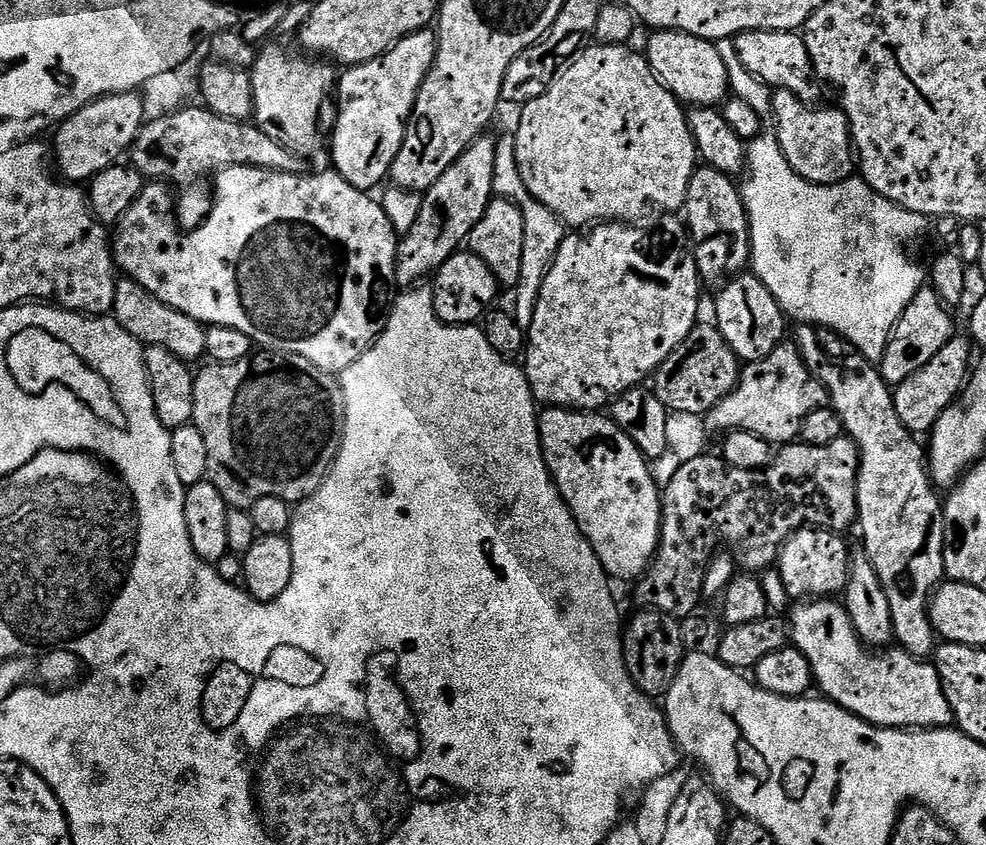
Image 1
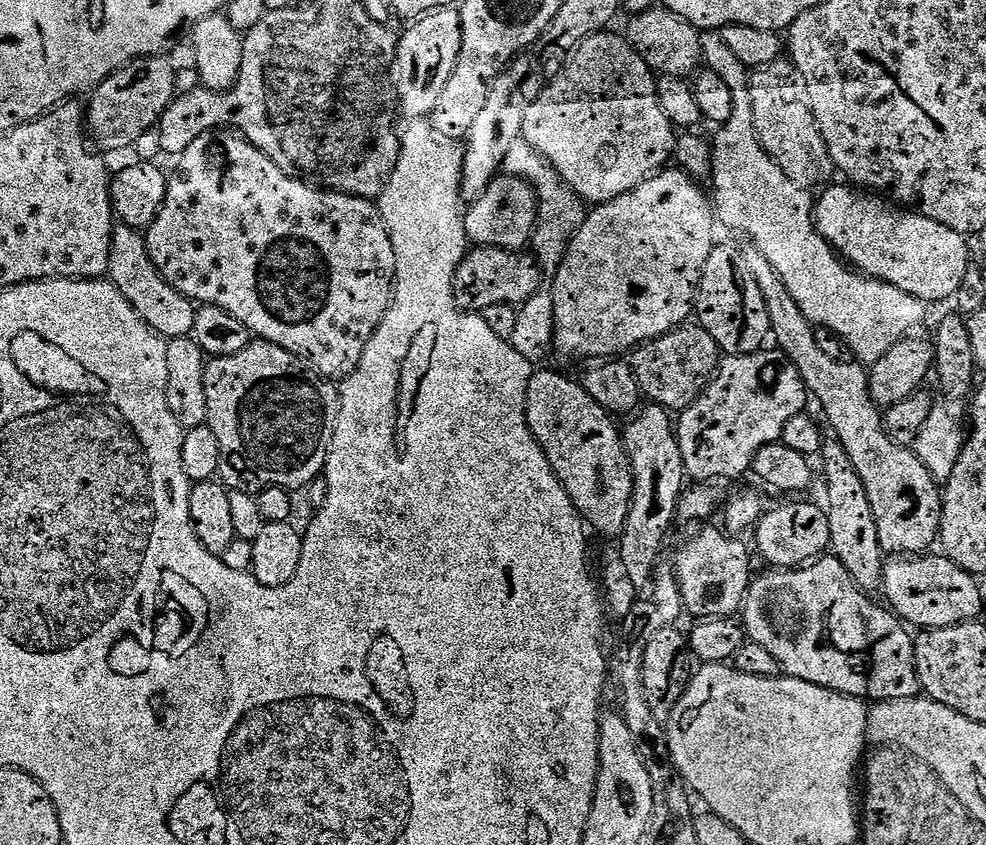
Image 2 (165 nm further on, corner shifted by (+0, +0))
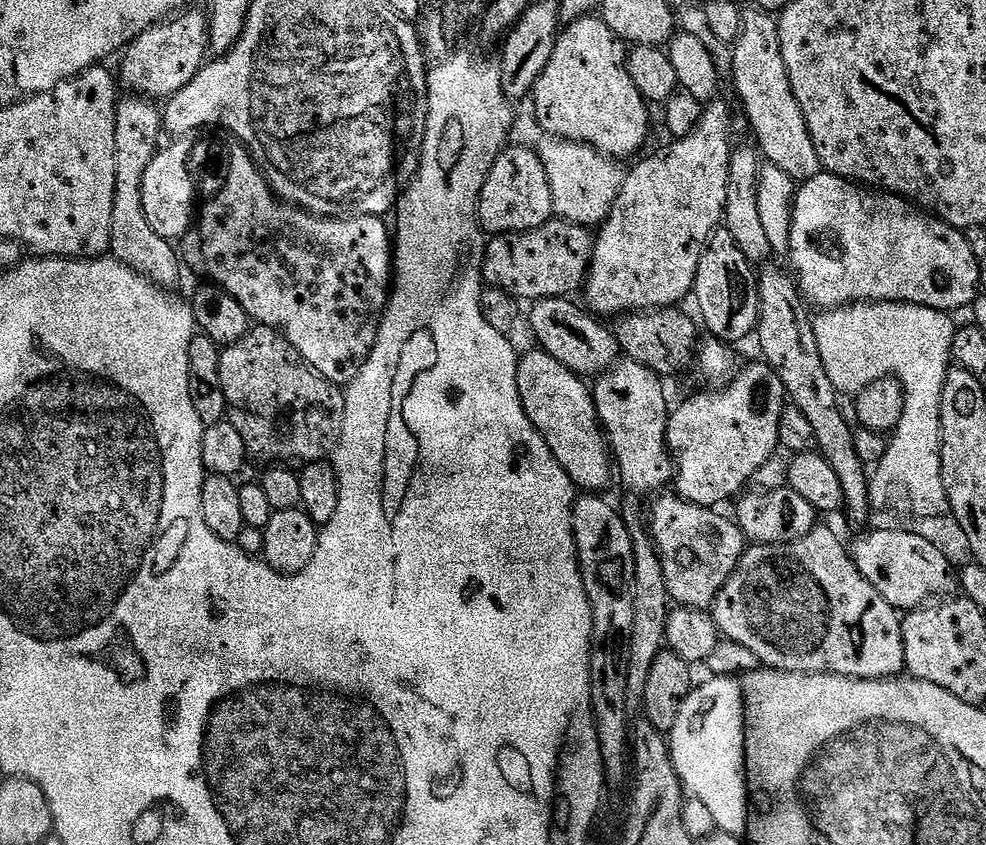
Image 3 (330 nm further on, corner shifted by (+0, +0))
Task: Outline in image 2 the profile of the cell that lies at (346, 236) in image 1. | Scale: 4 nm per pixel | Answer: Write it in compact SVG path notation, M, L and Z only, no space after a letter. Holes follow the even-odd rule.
M228 134L224 140L224 152L216 152L212 157L208 157L208 152L204 149L205 141L198 139L189 146L188 149L182 155L182 159L179 161L180 169L176 173L171 173L168 182L168 193L164 199L164 205L160 213L156 215L156 221L152 223L146 230L146 239L148 241L148 253L150 254L152 261L158 270L164 275L166 280L174 285L177 290L180 291L187 300L195 302L197 305L203 306L209 304L210 306L218 306L222 310L226 310L230 314L234 314L234 318L238 318L238 322L242 322L246 327L250 329L253 337L261 340L269 340L271 344L277 344L285 348L287 352L292 352L297 358L307 362L311 367L315 368L321 376L327 378L332 382L343 382L347 380L349 374L353 372L356 367L362 362L362 354L366 350L366 346L370 342L372 335L378 330L378 326L384 321L384 316L388 313L388 307L392 305L392 293L394 291L394 285L396 283L396 255L394 254L394 246L392 245L392 239L388 233L388 228L384 225L384 219L380 217L380 209L371 199L362 196L347 196L344 192L334 192L331 190L325 190L307 180L302 180L294 176L287 176L282 169L278 167L265 154L262 150L258 150L250 141L245 140L243 136L239 134Z

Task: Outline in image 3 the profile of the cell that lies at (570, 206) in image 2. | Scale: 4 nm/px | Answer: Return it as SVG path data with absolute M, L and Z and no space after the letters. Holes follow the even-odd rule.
M532 114L517 115L513 119L510 140L513 145L532 148L542 166L546 166L546 178L550 178L552 211L559 219L581 224L589 230L603 224L624 185L626 172L617 161L603 156L588 144L549 136Z

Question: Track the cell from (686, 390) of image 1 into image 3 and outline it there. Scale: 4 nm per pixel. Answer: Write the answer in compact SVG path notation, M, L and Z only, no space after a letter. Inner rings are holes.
M673 306L625 315L617 323L621 324L615 325L614 328L621 353L627 359L646 366L661 378L676 376L679 372L686 371L688 367L691 369L698 347L697 321L695 319L692 321L686 313L679 312L680 310L679 307Z

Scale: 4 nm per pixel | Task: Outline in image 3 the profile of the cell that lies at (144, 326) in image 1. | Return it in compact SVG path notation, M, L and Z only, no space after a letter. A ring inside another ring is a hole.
M128 94L117 103L114 130L114 218L112 219L111 255L139 276L145 276L157 286L172 286L180 276L180 260L166 238L158 238L146 222L142 210L142 174L158 151L161 143L161 109L151 99Z

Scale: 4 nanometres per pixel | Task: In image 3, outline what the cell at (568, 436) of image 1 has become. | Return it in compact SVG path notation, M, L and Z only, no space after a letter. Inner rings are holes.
M535 350L519 357L518 360L518 394L522 398L522 406L530 418L530 422L540 431L546 446L554 454L554 458L566 470L566 474L572 479L573 485L577 489L588 494L600 494L605 490L611 480L614 480L614 464L610 459L610 448L606 443L605 433L602 431L600 417L596 414L596 402L594 392L588 388L583 379L575 372L570 371L558 358L554 358L548 352Z

